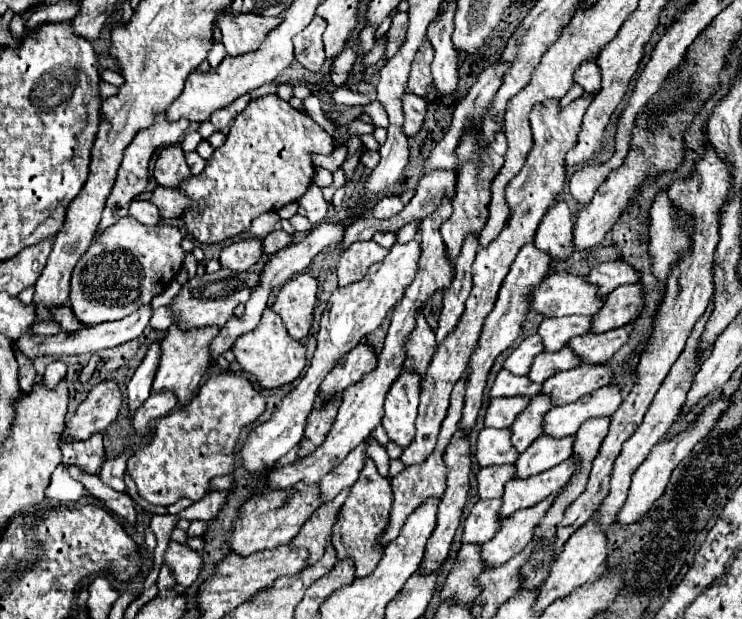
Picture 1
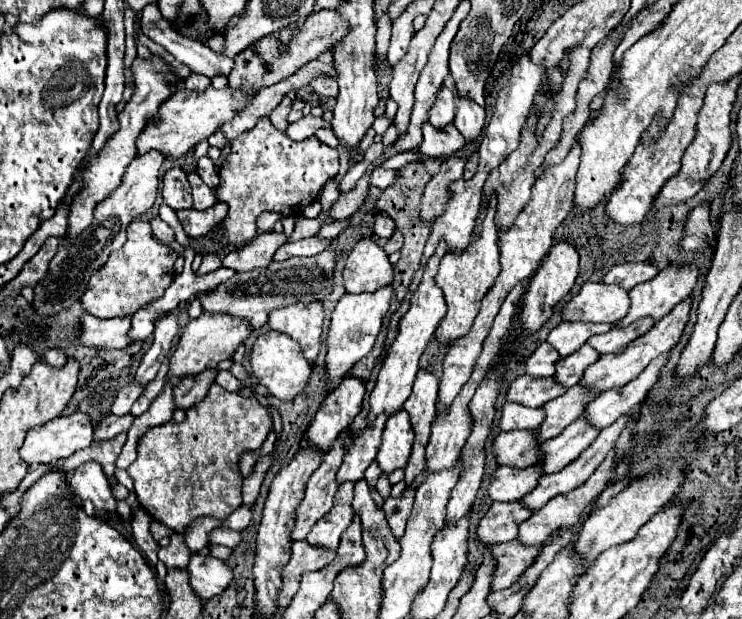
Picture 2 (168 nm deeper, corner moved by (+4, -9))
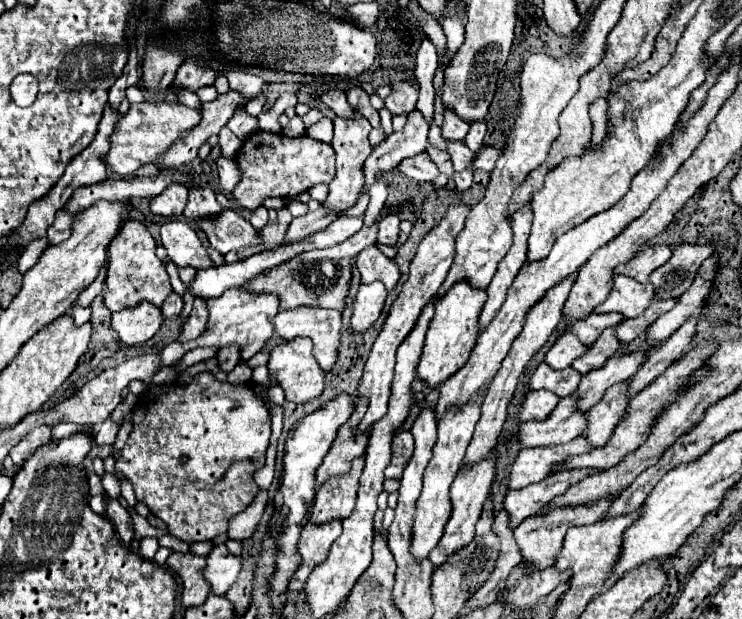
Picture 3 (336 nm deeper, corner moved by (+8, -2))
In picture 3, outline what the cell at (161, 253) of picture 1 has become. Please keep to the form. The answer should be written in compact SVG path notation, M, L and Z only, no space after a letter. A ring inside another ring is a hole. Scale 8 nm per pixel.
M128 220L120 230L120 234L116 236L116 240L112 240L108 252L110 252L110 266L108 266L108 280L104 292L106 306L112 312L134 308L144 300L162 306L168 292L172 292L172 286L164 264L156 256L156 240L150 236L146 226L138 220Z

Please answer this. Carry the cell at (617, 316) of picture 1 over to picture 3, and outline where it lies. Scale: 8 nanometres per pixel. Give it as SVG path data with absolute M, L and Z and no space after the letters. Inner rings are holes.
M718 240L704 244L676 244L672 248L672 258L652 272L650 282L656 284L656 298L668 300L682 296L694 282L700 264L714 254Z

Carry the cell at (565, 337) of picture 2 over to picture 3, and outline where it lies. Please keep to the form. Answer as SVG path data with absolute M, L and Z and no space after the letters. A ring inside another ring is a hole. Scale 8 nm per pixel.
M592 314L592 316L588 316L588 320L580 320L580 324L576 324L576 328L570 328L570 330L576 332L580 342L592 346L604 328L616 326L622 320L624 320L624 316L620 316L620 314Z

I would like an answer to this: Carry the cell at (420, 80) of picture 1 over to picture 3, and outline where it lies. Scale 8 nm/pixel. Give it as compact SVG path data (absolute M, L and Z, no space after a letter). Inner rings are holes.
M444 110L444 128L442 128L442 136L446 140L452 140L452 142L462 142L464 144L464 138L468 134L468 124L460 118L456 118L454 112L448 112Z

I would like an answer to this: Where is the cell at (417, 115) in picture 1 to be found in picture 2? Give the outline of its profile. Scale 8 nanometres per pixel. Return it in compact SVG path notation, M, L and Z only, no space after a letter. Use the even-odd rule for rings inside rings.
M424 123L422 135L424 135L424 139L422 139L418 151L424 155L442 157L442 155L452 155L454 151L464 147L464 137L460 135L460 131L456 131L456 127L452 127L452 123L448 123L442 129L438 129L430 123Z

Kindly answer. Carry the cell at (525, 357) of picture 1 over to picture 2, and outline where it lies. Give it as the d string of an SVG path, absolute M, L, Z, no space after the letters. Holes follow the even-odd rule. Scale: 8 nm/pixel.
M542 343L542 345L536 347L536 351L526 359L524 371L526 371L526 375L530 375L530 377L534 377L534 379L548 379L548 377L552 377L556 359L560 359L560 357L558 357L556 351L550 347L550 343Z

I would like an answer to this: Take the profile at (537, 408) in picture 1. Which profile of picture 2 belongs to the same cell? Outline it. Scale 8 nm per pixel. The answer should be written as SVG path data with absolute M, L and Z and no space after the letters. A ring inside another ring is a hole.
M574 385L564 395L548 401L542 405L546 417L540 427L536 427L536 441L544 443L546 439L552 439L560 435L564 427L574 423L580 417L580 411L584 411L584 403L588 403L590 391L584 391L584 387Z

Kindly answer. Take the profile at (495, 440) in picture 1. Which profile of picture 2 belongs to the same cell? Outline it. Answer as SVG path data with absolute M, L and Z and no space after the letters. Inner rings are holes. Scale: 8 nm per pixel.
M532 431L498 433L492 441L492 453L498 465L526 469L536 463L536 447L532 447Z

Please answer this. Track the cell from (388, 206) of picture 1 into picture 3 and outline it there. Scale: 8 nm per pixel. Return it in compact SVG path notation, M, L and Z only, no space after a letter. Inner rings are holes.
M386 216L380 220L380 230L378 230L378 242L386 246L398 246L398 234L400 234L400 218L398 216Z

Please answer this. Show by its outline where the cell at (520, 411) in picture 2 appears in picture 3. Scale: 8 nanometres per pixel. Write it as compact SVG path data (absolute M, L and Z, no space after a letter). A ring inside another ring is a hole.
M536 390L536 392L530 392L522 404L522 410L520 410L520 420L522 422L528 422L528 420L546 420L552 410L556 408L558 404L558 396L548 392L548 390Z

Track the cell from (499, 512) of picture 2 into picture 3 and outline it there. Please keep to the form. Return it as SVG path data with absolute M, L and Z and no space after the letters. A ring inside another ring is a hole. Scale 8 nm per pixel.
M572 468L572 470L560 470L546 480L526 486L522 490L510 490L504 500L504 510L510 514L510 524L516 528L522 520L536 516L548 502L552 502L556 496L562 496L572 484L580 482L582 478L596 474L600 470L592 468Z

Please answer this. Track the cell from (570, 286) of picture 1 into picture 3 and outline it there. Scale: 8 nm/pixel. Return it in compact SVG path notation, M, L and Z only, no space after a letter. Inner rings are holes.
M616 274L614 288L604 304L596 308L596 312L618 312L626 318L640 316L656 298L656 290L652 284L640 284L634 278Z

